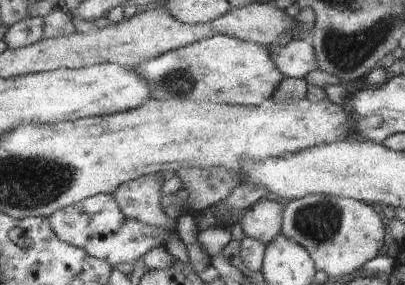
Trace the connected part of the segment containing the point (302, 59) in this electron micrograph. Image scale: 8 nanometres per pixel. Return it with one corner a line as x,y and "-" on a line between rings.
293,38
279,47
271,46
275,64
287,78
304,78
319,68
317,51
309,38

